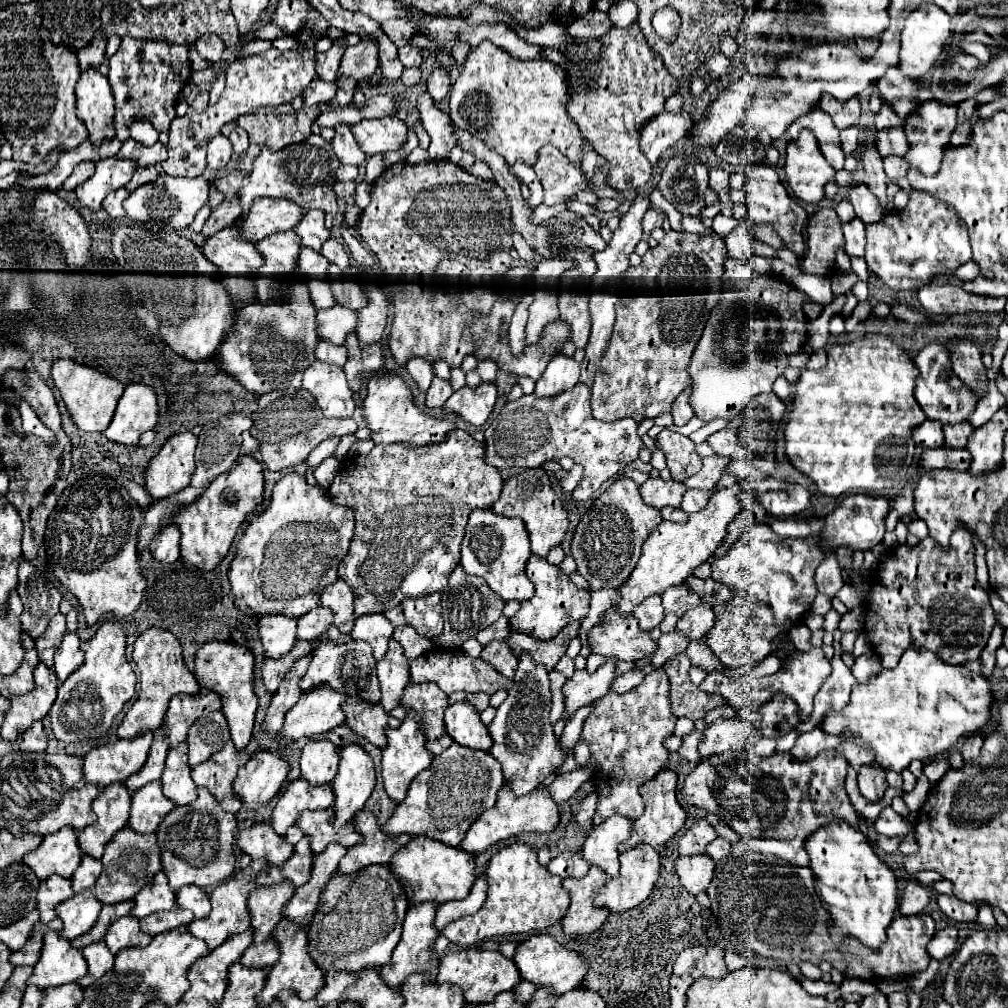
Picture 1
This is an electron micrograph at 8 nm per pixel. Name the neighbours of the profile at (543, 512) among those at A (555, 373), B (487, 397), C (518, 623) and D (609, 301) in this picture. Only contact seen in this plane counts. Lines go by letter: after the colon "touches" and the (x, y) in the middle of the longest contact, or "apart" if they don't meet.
A: apart
B: apart
C: touches (538, 555)
D: touches (533, 467)

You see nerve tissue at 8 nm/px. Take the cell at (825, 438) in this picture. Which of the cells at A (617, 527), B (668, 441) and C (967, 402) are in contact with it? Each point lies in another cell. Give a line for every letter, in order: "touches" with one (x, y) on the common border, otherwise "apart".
A: apart
B: apart
C: touches (913, 390)

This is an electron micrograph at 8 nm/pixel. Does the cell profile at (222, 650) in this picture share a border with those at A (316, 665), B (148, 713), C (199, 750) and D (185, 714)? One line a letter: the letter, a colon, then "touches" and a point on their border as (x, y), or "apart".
A: apart
B: touches (197, 680)
C: touches (227, 724)
D: touches (216, 694)

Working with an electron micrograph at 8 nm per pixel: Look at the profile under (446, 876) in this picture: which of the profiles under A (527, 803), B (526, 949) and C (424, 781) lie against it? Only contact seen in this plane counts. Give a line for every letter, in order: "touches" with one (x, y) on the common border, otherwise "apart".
A: touches (465, 851)
B: apart
C: touches (436, 840)

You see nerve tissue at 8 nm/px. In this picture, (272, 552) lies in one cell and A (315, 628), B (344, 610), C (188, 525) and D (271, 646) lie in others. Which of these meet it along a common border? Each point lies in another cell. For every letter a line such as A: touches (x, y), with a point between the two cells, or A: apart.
A: touches (308, 611)
B: touches (325, 588)
C: touches (254, 512)
D: touches (278, 613)

